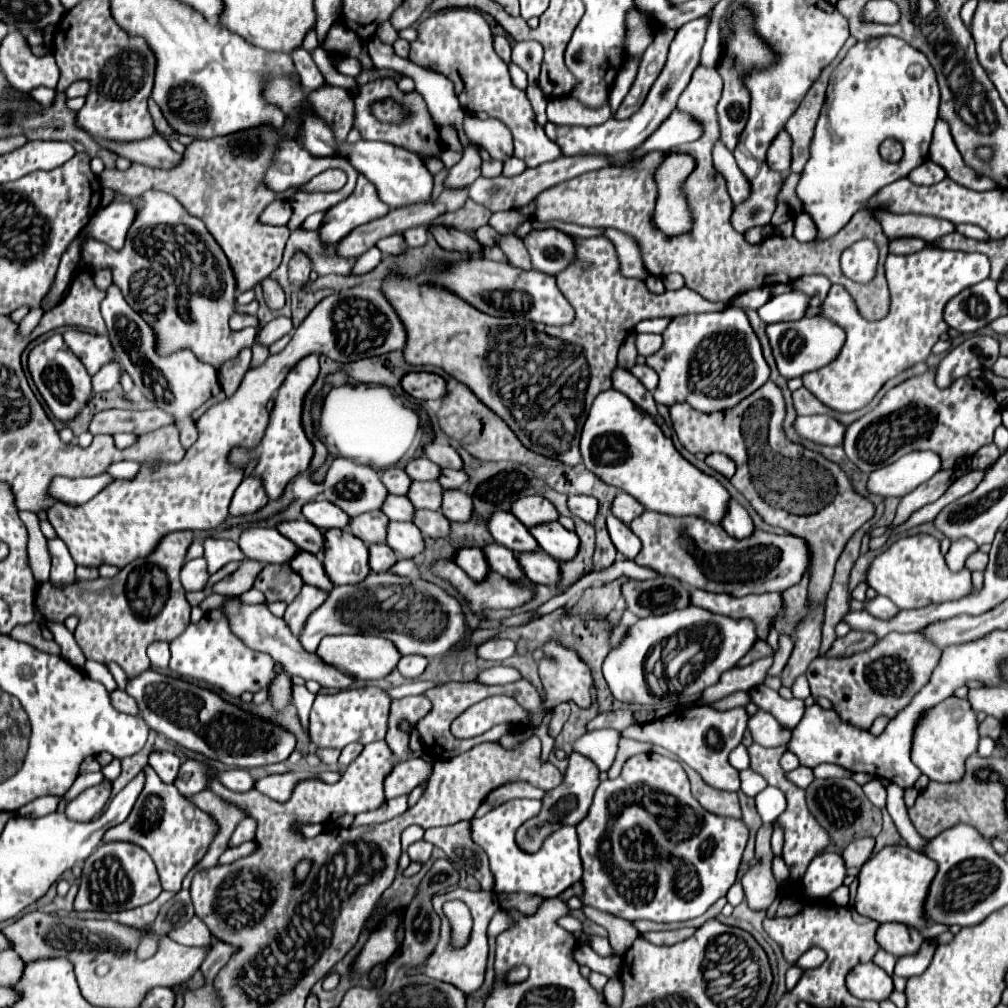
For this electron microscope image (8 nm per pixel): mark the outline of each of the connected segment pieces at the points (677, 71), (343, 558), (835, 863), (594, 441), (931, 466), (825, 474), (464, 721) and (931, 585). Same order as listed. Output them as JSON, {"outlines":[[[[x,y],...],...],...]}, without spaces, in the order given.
{"outlines":[[[[701,16],[697,20],[691,20],[689,24],[683,24],[683,28],[677,30],[671,46],[669,46],[669,56],[665,62],[665,68],[661,70],[659,78],[655,80],[655,84],[651,86],[645,104],[641,106],[641,110],[627,118],[627,120],[617,120],[617,118],[609,118],[605,124],[599,126],[559,126],[553,122],[547,122],[545,126],[545,134],[559,144],[559,148],[563,150],[565,156],[583,156],[583,154],[603,154],[603,156],[623,156],[635,148],[639,148],[647,136],[651,136],[661,124],[663,120],[667,120],[667,116],[675,110],[675,104],[681,96],[681,92],[687,88],[693,70],[699,64],[699,54],[701,48],[705,44],[705,34],[707,34],[707,16]]],[[[325,530],[325,572],[335,586],[359,584],[369,574],[369,548],[347,530]]],[[[823,852],[815,856],[803,876],[803,894],[807,898],[827,898],[835,888],[843,884],[847,866],[839,852]]],[[[605,390],[603,394],[599,394],[595,398],[589,418],[583,426],[583,434],[581,434],[581,456],[583,456],[583,464],[597,478],[601,478],[603,482],[607,482],[615,488],[625,490],[627,494],[637,498],[647,510],[669,514],[669,516],[697,516],[715,526],[719,526],[729,512],[731,494],[713,476],[703,474],[691,462],[687,462],[677,452],[671,438],[667,438],[661,432],[661,428],[655,424],[655,420],[649,418],[641,408],[637,408],[619,390]]],[[[915,450],[899,458],[891,466],[875,470],[869,474],[867,490],[879,496],[905,496],[919,484],[927,482],[941,470],[941,460],[935,452]]],[[[771,380],[763,388],[759,388],[759,392],[747,396],[747,400],[741,400],[735,408],[723,410],[723,412],[703,414],[703,412],[697,412],[695,408],[691,408],[689,404],[675,404],[669,410],[671,410],[671,420],[673,420],[673,428],[677,432],[677,438],[689,452],[693,452],[693,454],[697,454],[697,452],[727,454],[737,464],[737,472],[731,478],[731,484],[747,498],[747,502],[755,508],[755,512],[767,524],[783,528],[785,532],[803,538],[807,542],[807,548],[811,548],[809,550],[809,570],[807,570],[809,572],[809,614],[797,624],[795,650],[793,650],[785,670],[781,672],[783,686],[793,686],[795,678],[805,674],[809,664],[819,656],[821,628],[823,628],[823,620],[825,620],[825,600],[831,590],[835,562],[837,562],[839,554],[843,552],[843,546],[847,544],[847,540],[853,536],[853,532],[857,528],[861,528],[873,516],[873,504],[869,500],[861,498],[853,490],[847,474],[837,464],[829,462],[827,458],[823,458],[817,452],[811,452],[797,444],[791,444],[783,436],[781,422],[785,418],[785,402],[783,402],[781,390]]],[[[508,696],[487,698],[467,708],[455,720],[455,724],[451,724],[451,732],[459,738],[473,738],[503,722],[511,722],[515,726],[527,724],[527,712],[523,712],[523,708],[514,698]]],[[[929,534],[899,538],[885,552],[881,552],[867,572],[867,584],[877,594],[887,596],[899,610],[925,608],[927,604],[941,604],[973,594],[971,572],[967,568],[951,572],[939,552],[939,540]]]]}

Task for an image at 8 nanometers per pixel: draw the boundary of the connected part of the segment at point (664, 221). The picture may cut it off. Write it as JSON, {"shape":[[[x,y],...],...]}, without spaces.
{"shape":[[[670,152],[655,174],[658,199],[653,220],[667,236],[677,236],[691,228],[691,214],[687,212],[681,184],[693,168],[695,160],[689,154]]]}

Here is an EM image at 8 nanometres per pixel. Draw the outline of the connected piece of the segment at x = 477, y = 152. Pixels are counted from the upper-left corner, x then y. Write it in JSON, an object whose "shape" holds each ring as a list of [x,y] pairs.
{"shape":[[[475,142],[467,144],[463,148],[463,158],[449,170],[445,184],[451,188],[463,188],[473,184],[475,178],[481,176],[481,162],[481,146]]]}

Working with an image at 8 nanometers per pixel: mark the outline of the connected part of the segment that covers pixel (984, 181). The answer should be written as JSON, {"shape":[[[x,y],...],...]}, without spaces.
{"shape":[[[939,120],[935,126],[935,134],[933,134],[933,142],[931,142],[931,152],[929,152],[931,160],[937,160],[939,166],[945,168],[947,176],[967,188],[973,190],[991,190],[995,188],[995,182],[989,178],[979,178],[971,168],[965,166],[953,138],[949,132],[949,126]]]}

